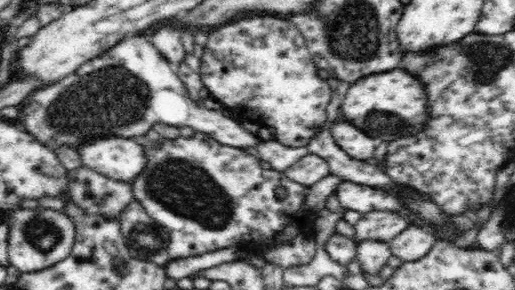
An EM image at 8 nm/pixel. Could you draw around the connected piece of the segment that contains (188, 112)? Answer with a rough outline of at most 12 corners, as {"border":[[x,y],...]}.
{"border":[[142,32],[37,89],[21,129],[52,151],[155,122],[263,141],[191,100]]}

